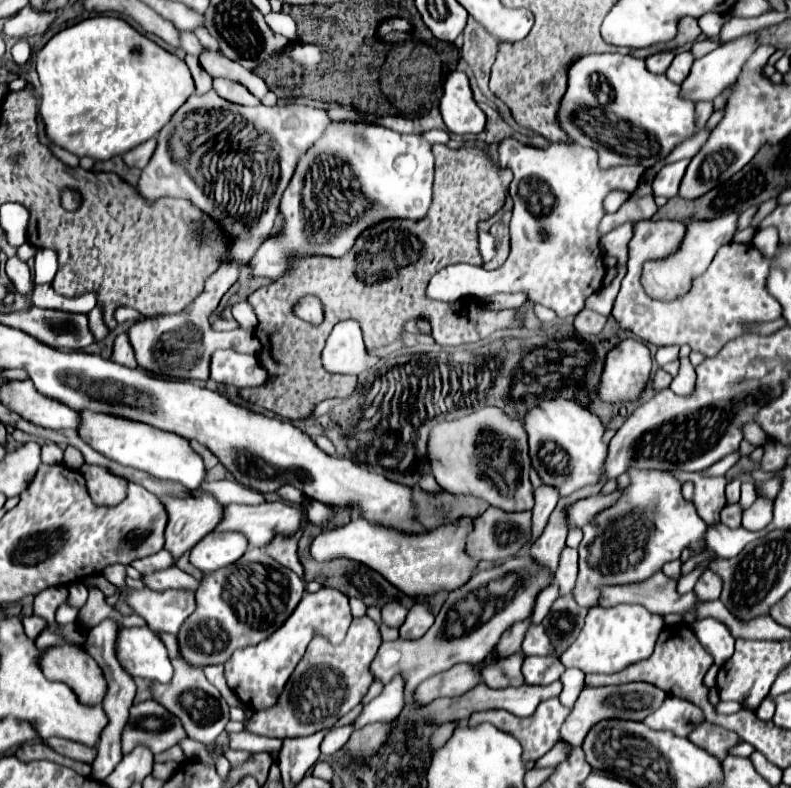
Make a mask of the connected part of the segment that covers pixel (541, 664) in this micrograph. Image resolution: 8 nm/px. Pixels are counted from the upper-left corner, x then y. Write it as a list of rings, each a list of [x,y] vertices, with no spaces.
[[[525,657],[523,675],[527,685],[551,685],[565,671],[565,665],[557,657]]]

